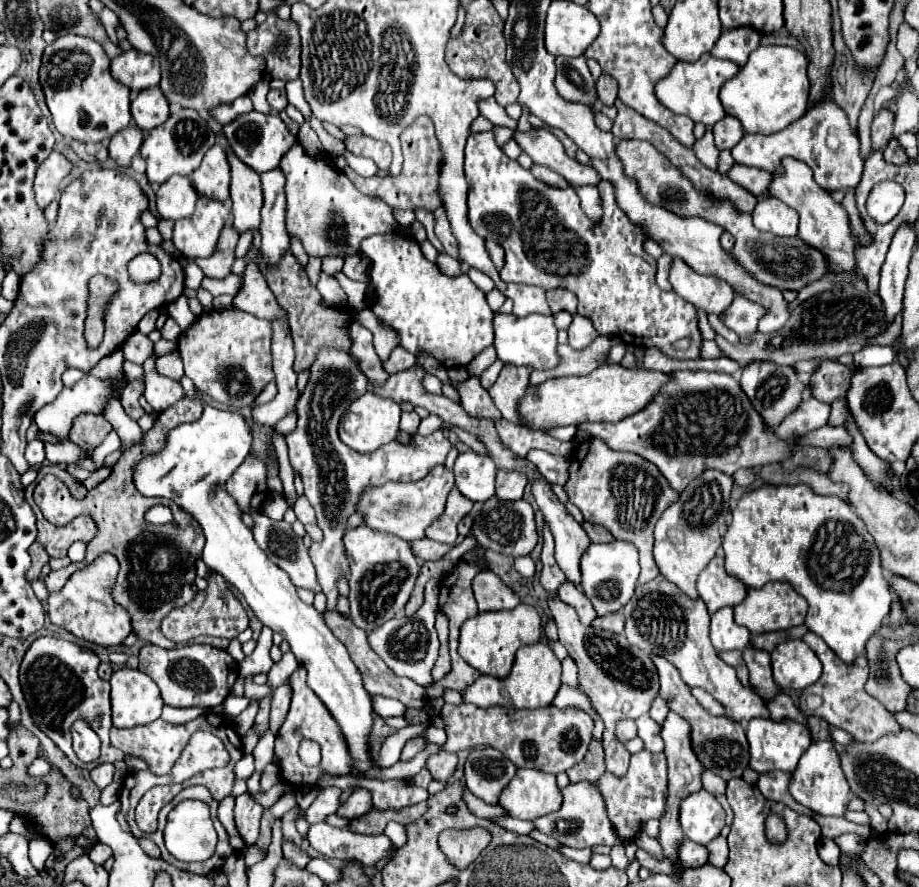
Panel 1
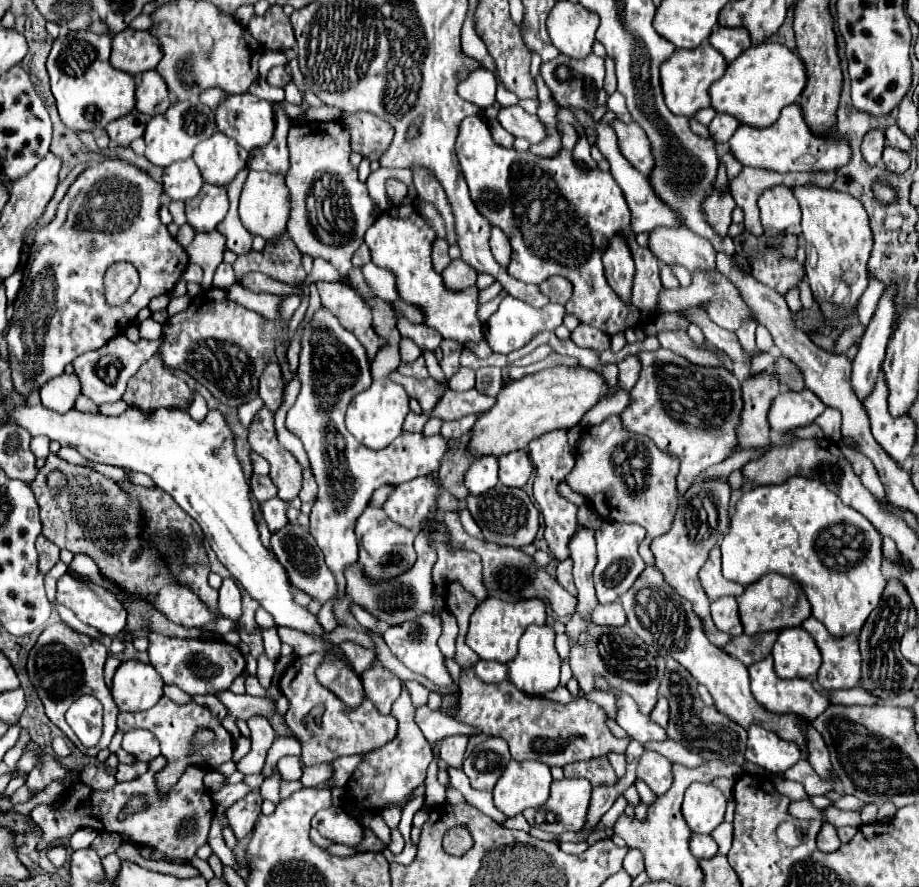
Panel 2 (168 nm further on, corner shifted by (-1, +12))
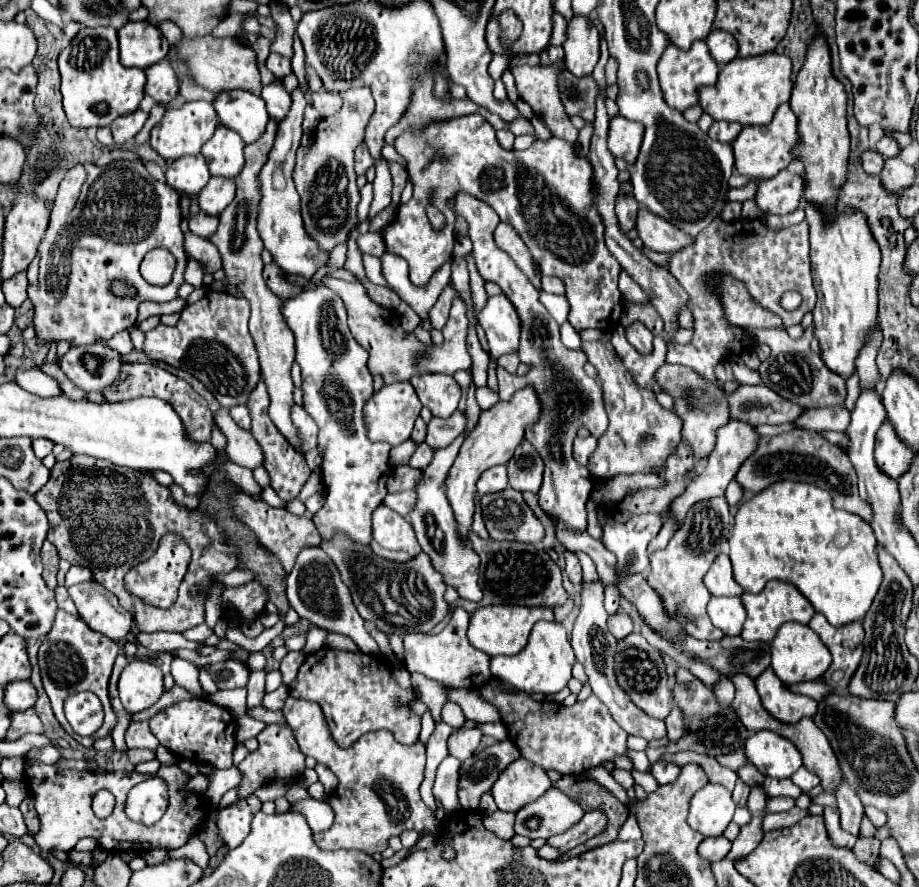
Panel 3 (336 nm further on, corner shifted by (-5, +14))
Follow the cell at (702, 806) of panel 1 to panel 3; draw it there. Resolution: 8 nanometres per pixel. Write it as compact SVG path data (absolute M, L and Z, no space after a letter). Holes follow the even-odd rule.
M706 784L690 802L688 824L704 836L722 836L734 816L732 794L718 784Z

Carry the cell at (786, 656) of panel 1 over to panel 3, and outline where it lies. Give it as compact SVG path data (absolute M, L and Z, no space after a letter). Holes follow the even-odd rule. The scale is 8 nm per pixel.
M786 622L774 636L772 644L772 670L784 684L798 684L806 680L820 678L830 666L830 650L818 640L818 634L810 630L810 626L802 626L800 622Z

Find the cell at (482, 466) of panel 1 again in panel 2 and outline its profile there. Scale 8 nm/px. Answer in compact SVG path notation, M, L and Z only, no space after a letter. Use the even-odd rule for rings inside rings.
M482 456L470 462L464 474L464 486L470 494L482 494L494 488L498 482L498 460L496 456Z

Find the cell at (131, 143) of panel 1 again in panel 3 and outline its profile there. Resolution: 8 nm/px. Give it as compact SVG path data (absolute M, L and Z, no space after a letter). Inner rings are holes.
M136 110L128 116L120 116L118 120L114 120L114 124L110 126L112 128L112 134L114 134L114 142L116 144L126 144L130 142L144 126L148 114L142 112L142 110Z

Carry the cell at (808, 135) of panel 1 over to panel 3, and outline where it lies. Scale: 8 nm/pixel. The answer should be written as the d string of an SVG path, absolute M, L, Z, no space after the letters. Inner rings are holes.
M780 104L774 120L768 126L744 126L740 136L732 142L734 148L734 158L736 158L736 172L742 176L748 176L750 180L760 180L760 178L770 178L776 176L782 168L786 168L790 162L794 162L792 148L798 142L798 128L796 128L796 116L790 110L788 104Z

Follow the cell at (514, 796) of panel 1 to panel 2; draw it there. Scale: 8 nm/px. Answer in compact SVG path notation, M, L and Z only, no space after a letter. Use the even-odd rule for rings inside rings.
M512 760L494 788L494 804L508 816L530 806L542 806L550 798L550 766L530 760Z

